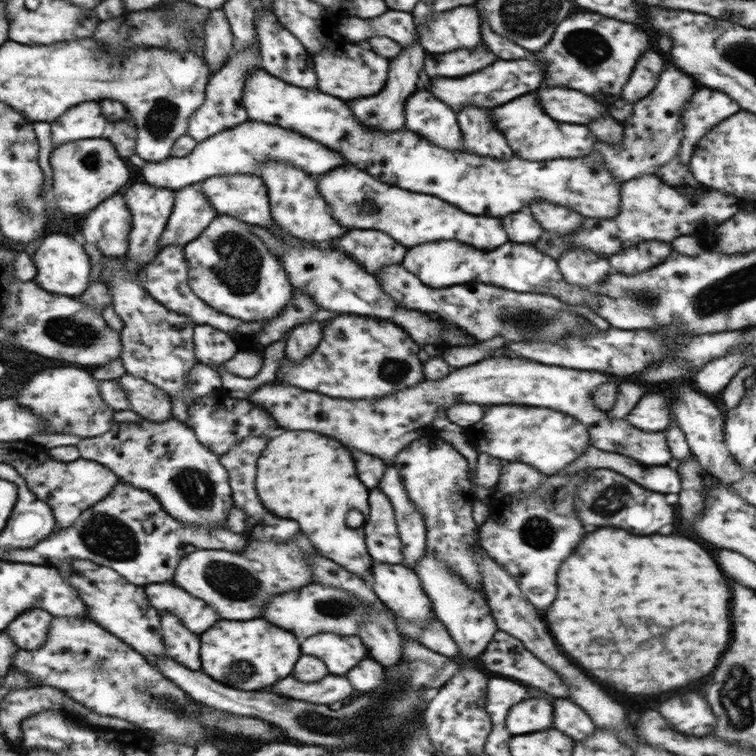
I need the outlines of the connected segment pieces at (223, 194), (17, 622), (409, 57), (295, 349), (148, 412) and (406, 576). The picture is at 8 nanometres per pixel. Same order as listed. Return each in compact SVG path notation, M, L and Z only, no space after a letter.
M224 174L224 176L210 176L196 186L202 189L202 195L208 197L210 205L216 209L218 215L230 215L248 225L257 225L264 229L275 226L272 211L270 211L270 199L266 183L259 175L252 174Z
M32 609L12 620L7 634L15 640L18 648L23 650L38 650L49 640L54 617L46 610Z
M416 38L412 48L410 46L402 48L400 54L397 55L398 58L394 57L390 60L386 88L382 89L378 95L368 96L364 100L356 98L346 101L345 104L354 112L358 122L362 122L364 126L370 126L374 130L380 130L380 132L398 132L398 130L405 128L406 98L409 98L410 94L416 92L418 88L419 72L424 68L424 58L427 54L423 46L418 44L418 38Z
M311 321L291 329L286 340L286 356L292 360L302 360L304 356L308 356L316 348L316 344L320 344L325 322Z
M130 374L120 376L118 381L128 395L131 410L138 413L142 419L164 422L175 418L172 413L171 396L161 388Z
M374 562L368 582L384 606L407 621L421 624L435 615L418 576L403 564Z

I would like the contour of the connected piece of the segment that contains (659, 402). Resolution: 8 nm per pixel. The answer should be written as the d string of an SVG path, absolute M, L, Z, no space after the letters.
M647 391L626 415L626 420L642 431L664 431L670 421L670 402L658 392Z

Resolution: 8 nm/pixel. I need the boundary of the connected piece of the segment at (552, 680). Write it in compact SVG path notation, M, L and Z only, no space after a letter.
M498 630L496 636L493 637L492 644L488 644L488 648L485 648L485 650L486 654L483 651L481 659L485 667L492 672L492 675L522 680L528 686L538 686L540 690L544 690L544 692L548 692L552 696L558 696L558 698L568 696L568 686L558 676L558 672L554 672L550 666L546 666L542 660L538 660L532 652L528 652L518 638Z

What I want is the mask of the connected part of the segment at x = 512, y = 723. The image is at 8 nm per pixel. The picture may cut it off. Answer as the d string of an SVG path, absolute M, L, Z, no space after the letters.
M522 700L514 704L506 717L506 728L513 736L552 728L554 712L546 700Z

